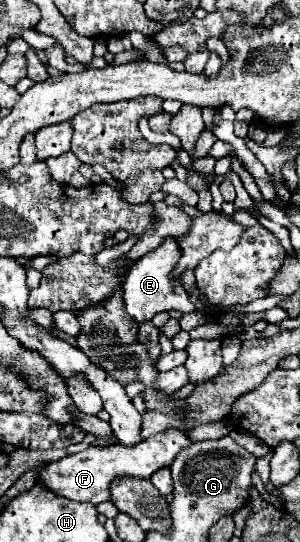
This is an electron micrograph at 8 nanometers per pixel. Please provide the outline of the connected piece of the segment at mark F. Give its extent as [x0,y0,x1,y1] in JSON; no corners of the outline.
[38,429,192,503]

